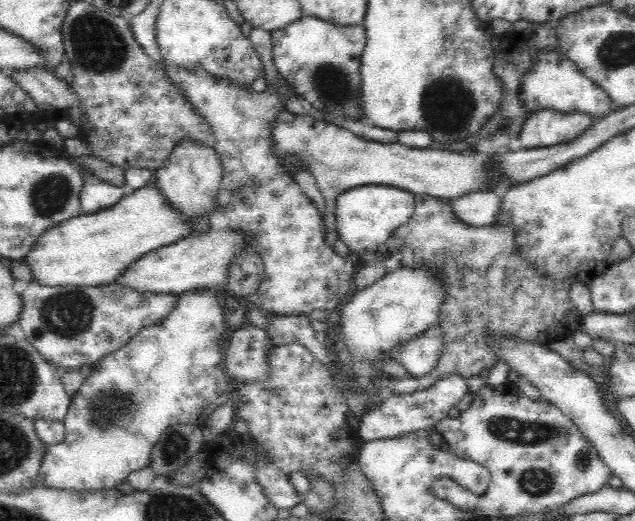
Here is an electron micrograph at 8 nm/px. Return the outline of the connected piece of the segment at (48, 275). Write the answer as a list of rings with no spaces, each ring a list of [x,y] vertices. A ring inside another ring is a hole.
[[[153,182],[126,192],[111,208],[80,214],[75,218],[48,229],[36,239],[28,255],[23,258],[30,266],[33,279],[40,285],[96,287],[112,284],[124,273],[124,269],[138,261],[144,253],[172,245],[188,236],[194,220],[180,216],[172,210],[166,196]]]

